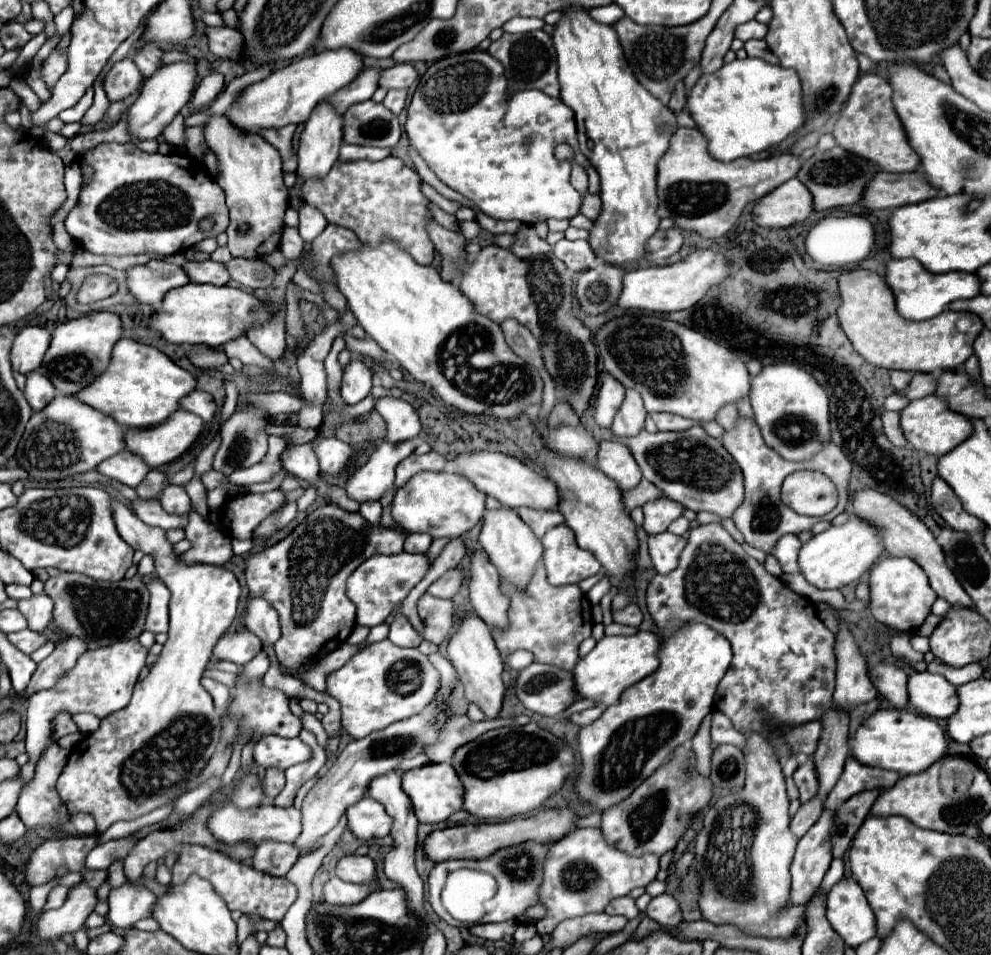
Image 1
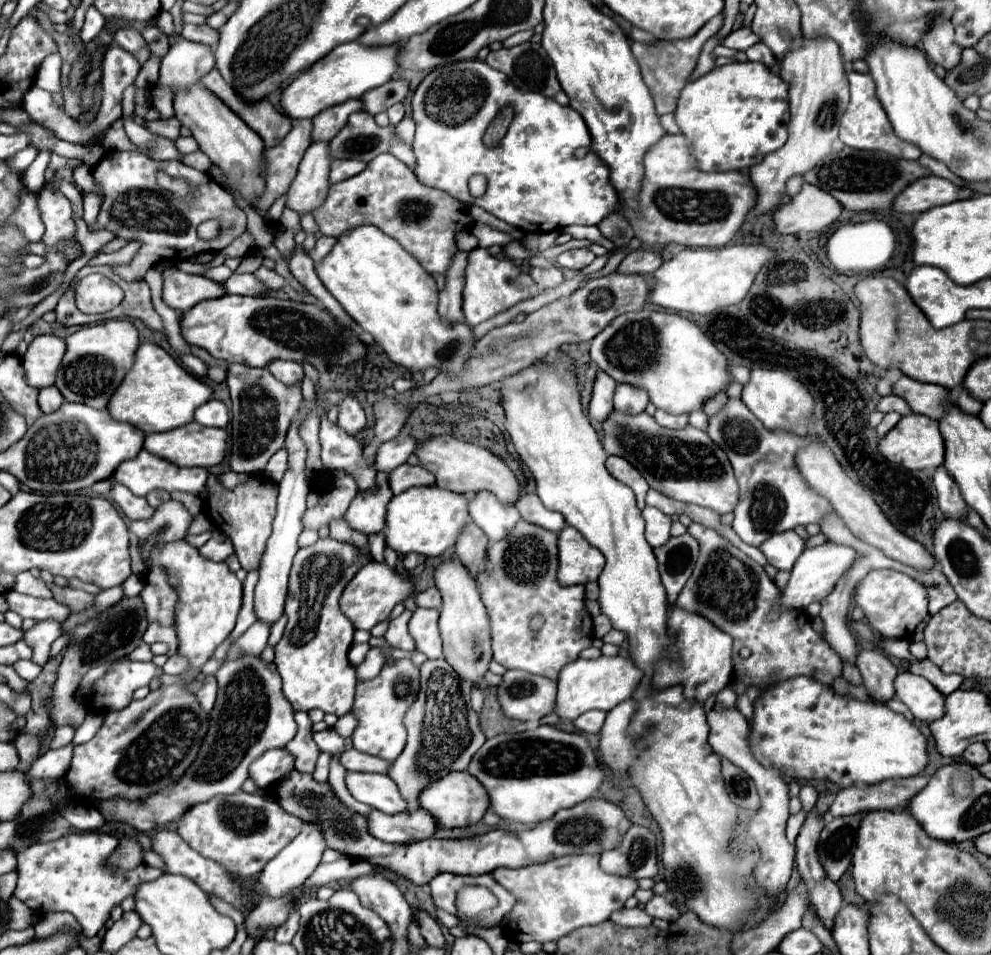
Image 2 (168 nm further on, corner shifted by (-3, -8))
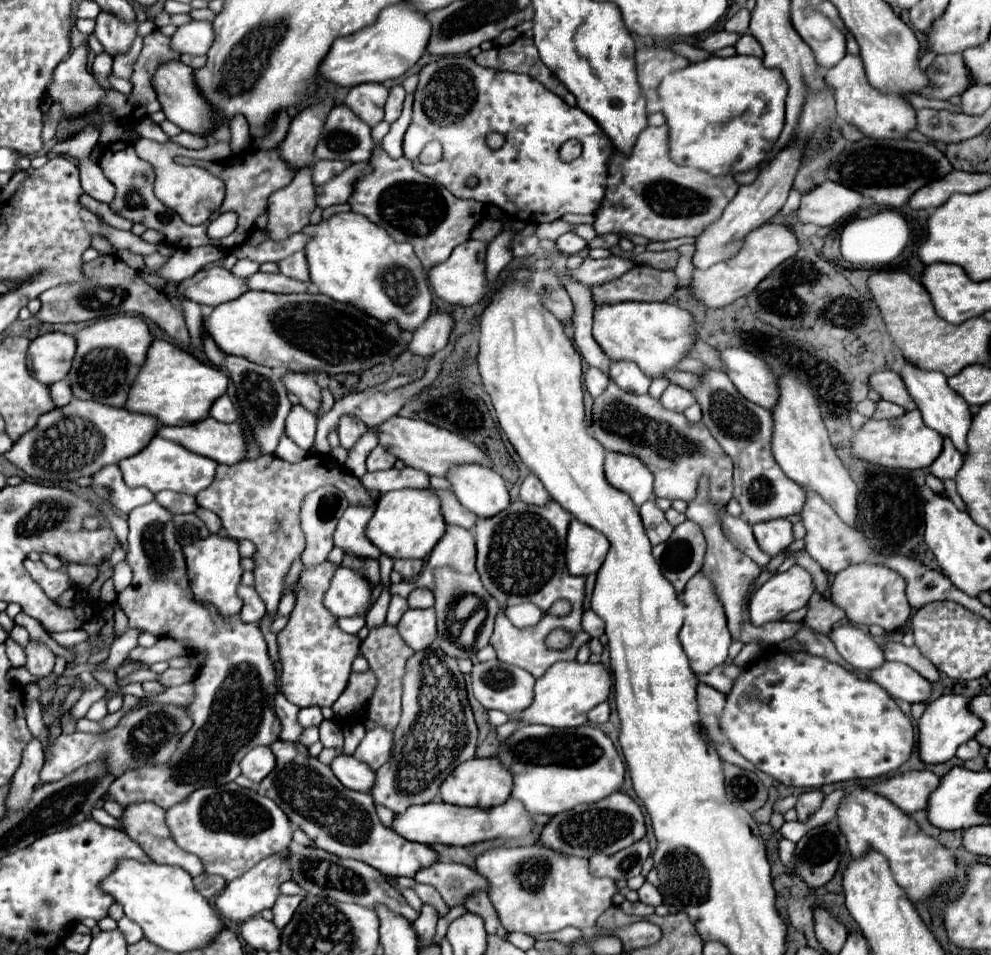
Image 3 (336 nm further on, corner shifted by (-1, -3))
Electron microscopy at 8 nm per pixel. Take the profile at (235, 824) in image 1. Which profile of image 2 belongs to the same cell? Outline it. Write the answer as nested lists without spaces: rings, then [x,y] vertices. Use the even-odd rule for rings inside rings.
[[[236,791],[232,795],[216,795],[206,803],[190,807],[178,819],[178,835],[202,857],[220,863],[234,879],[248,879],[288,845],[302,829],[302,821],[286,813],[274,799],[258,793]]]

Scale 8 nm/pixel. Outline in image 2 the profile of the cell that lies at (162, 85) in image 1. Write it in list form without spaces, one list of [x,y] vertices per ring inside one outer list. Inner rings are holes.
[[[174,35],[174,43],[160,65],[160,83],[170,89],[182,89],[198,83],[214,67],[214,53],[208,45],[198,45],[180,35]]]

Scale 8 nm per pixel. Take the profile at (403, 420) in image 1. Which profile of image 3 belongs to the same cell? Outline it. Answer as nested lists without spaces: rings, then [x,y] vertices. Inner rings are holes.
[[[380,444],[370,452],[370,456],[366,458],[366,468],[368,472],[376,472],[376,470],[388,470],[392,468],[396,462],[396,456],[392,456],[386,448],[382,448]]]

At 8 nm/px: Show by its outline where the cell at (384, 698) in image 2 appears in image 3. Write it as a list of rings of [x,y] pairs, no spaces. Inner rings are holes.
[[[374,726],[366,732],[364,740],[358,744],[354,758],[378,770],[382,764],[386,764],[386,760],[390,760],[392,746],[394,746],[394,734],[384,726]]]

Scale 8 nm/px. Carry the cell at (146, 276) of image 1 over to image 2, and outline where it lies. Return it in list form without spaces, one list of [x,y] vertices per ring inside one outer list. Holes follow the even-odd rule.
[[[168,269],[164,277],[164,301],[174,307],[188,311],[196,303],[206,299],[218,299],[224,295],[224,287],[202,275],[188,275],[180,269]]]

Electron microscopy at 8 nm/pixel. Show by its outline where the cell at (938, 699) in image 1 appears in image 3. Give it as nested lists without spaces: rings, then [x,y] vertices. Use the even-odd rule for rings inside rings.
[[[884,662],[882,668],[868,672],[868,676],[892,698],[900,698],[910,704],[926,702],[932,692],[932,684],[902,662]]]

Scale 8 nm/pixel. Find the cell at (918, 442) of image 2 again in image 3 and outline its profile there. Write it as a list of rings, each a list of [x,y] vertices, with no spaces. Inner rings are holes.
[[[912,410],[892,420],[868,420],[854,434],[852,452],[862,460],[890,468],[906,468],[906,470],[928,468],[942,452],[942,436],[924,426],[920,412]]]

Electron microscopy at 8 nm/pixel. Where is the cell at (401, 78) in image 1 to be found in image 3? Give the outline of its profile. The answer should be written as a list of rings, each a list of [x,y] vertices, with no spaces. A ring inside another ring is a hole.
[[[360,84],[354,86],[344,104],[352,108],[366,124],[376,126],[384,118],[384,104],[388,98],[388,88],[384,84]]]

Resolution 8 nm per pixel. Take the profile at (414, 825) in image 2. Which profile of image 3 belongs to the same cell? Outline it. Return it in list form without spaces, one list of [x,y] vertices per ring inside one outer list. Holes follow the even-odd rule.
[[[508,800],[506,804],[498,808],[462,808],[454,804],[444,802],[430,802],[420,806],[410,806],[406,812],[396,814],[390,826],[396,834],[400,834],[406,840],[412,842],[424,842],[424,844],[454,844],[454,846],[468,846],[482,840],[492,838],[518,838],[530,832],[532,820],[530,814],[524,812],[522,804],[516,800]]]

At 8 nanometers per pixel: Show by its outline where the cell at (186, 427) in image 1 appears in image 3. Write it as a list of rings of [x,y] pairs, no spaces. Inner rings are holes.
[[[204,418],[188,426],[160,426],[156,436],[172,440],[198,456],[212,458],[218,464],[236,464],[244,458],[244,436],[236,422],[224,424]]]

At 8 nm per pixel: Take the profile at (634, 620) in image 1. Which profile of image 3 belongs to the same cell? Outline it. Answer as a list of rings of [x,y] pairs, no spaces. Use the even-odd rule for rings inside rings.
[[[586,610],[586,612],[584,612],[582,626],[584,626],[584,630],[586,630],[592,638],[600,638],[600,636],[604,634],[604,622],[602,622],[602,618],[598,618],[592,610]]]

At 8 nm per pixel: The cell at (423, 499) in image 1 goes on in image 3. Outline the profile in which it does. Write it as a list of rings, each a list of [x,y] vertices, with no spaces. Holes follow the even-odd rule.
[[[394,490],[386,492],[376,502],[376,512],[366,526],[366,536],[380,548],[380,552],[396,558],[424,558],[432,552],[438,540],[446,534],[446,520],[442,516],[440,496],[432,490]]]

